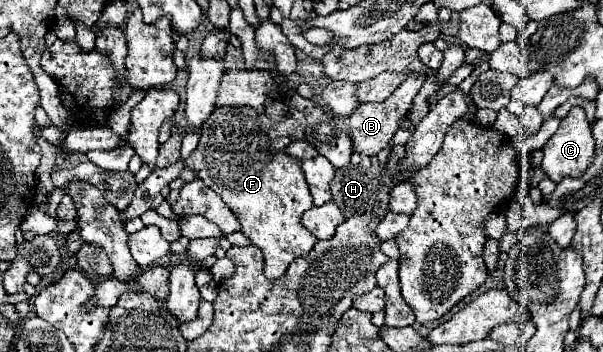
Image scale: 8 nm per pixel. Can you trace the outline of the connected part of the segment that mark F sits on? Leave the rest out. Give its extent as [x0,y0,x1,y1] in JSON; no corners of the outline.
[121,100,317,280]

